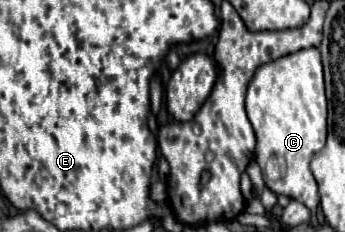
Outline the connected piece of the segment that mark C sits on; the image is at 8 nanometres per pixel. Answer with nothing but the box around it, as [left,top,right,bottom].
[246,48,326,212]

